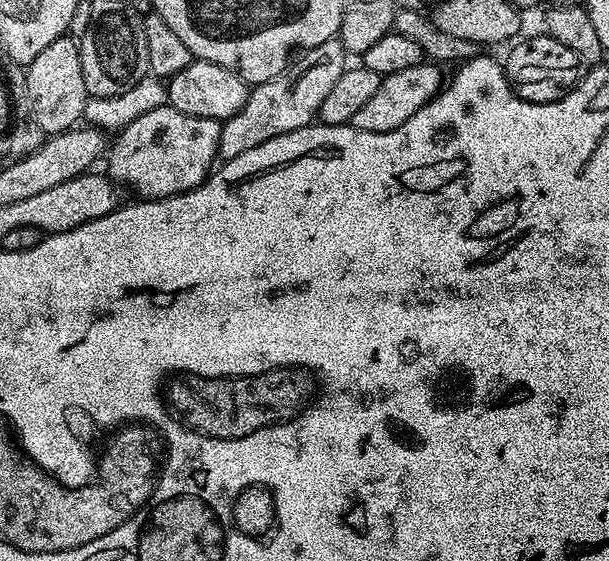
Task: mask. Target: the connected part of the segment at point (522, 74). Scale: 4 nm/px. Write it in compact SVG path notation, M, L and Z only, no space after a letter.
M547 34L539 35L528 37L525 35L517 39L511 45L513 48L509 50L508 57L503 57L502 63L504 77L508 79L508 85L515 90L518 98L526 102L545 104L561 100L570 89L576 87L582 75L582 65L578 54L574 54L574 50L570 50L567 46L562 46L558 38Z

